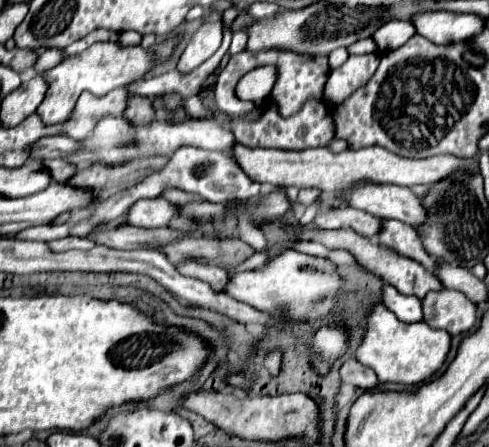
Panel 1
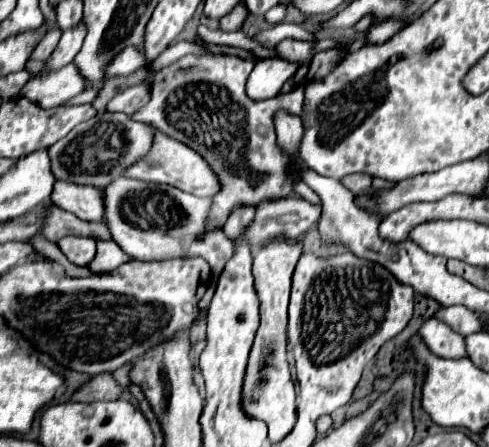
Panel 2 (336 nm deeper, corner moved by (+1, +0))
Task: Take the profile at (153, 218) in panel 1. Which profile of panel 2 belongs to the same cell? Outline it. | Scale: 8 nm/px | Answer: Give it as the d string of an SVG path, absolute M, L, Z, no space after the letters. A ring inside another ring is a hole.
M56 182L50 198L58 208L64 208L66 212L76 214L80 220L104 222L106 202L100 188Z

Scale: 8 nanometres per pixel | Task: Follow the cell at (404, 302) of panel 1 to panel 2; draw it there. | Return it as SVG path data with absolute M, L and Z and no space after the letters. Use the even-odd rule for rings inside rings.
M428 318L418 334L424 338L424 342L428 344L428 348L444 358L456 358L456 356L466 356L466 348L464 348L464 338L454 332L448 324L436 320L436 318Z

